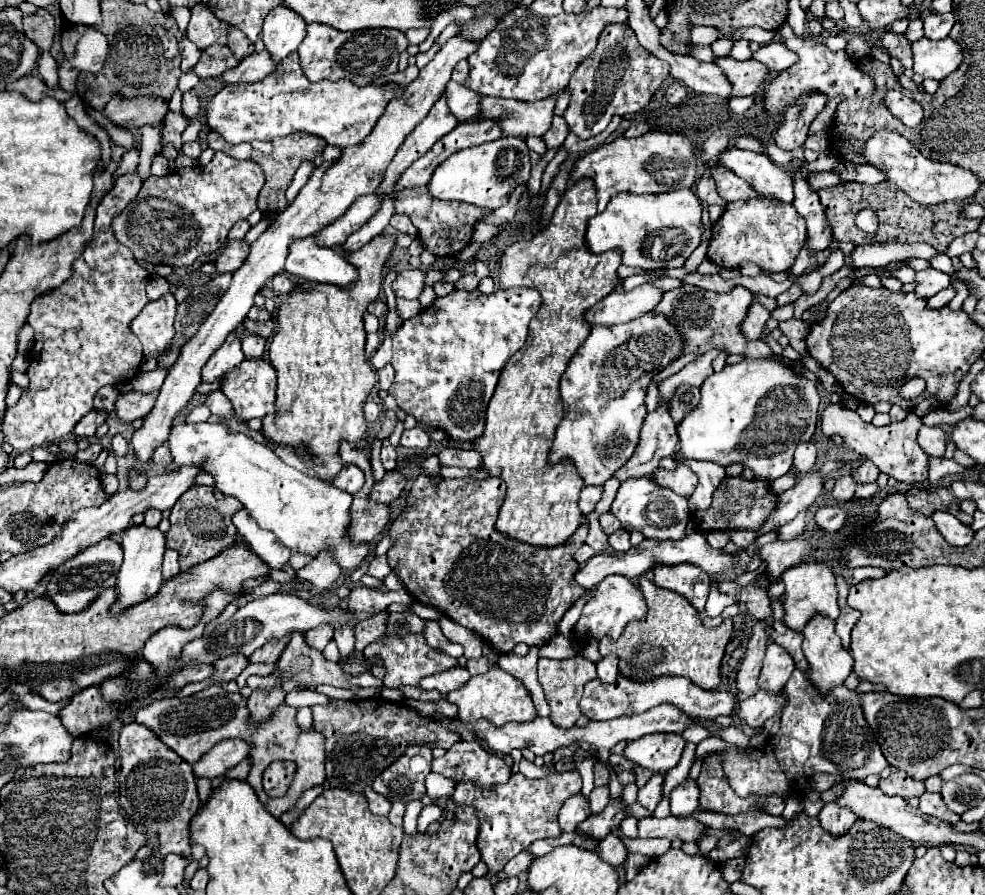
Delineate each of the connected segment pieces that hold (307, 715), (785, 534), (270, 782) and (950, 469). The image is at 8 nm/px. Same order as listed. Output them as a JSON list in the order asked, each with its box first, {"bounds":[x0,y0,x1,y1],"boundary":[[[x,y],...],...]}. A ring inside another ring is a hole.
[{"bounds":[296,708,312,730],"boundary":[[[300,708],[296,714],[296,722],[300,730],[310,730],[312,728],[312,710],[310,708]]]},{"bounds":[778,512,806,540],"boundary":[[[802,512],[792,522],[788,522],[786,526],[782,526],[778,530],[778,540],[794,540],[794,538],[798,538],[804,532],[804,526],[806,526],[806,514]]]},{"bounds":[264,762,294,796],"boundary":[[[274,762],[264,772],[264,790],[270,796],[284,796],[288,792],[292,778],[294,778],[292,762]]]},{"bounds":[920,457,966,487],"boundary":[[[929,457],[929,473],[927,480],[920,484],[926,487],[930,484],[938,484],[942,477],[950,474],[961,474],[966,471],[966,467],[958,464],[953,459]]]}]

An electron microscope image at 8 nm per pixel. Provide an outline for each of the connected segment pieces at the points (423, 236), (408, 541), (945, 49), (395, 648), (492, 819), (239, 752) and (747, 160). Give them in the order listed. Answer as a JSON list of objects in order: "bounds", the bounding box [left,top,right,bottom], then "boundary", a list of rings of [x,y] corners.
[{"bounds":[396,186,488,256],"boundary":[[[426,186],[422,190],[402,190],[396,196],[396,212],[410,216],[412,224],[418,228],[418,236],[426,250],[434,256],[456,256],[462,248],[466,248],[472,240],[474,224],[488,214],[486,208],[474,208],[472,204],[462,202],[438,202],[426,194]]]},{"bounds":[386,472,588,654],"boundary":[[[422,472],[408,492],[406,506],[386,530],[386,536],[394,538],[394,546],[386,552],[388,564],[410,596],[414,596],[412,600],[432,606],[464,628],[480,634],[492,650],[500,654],[510,652],[518,642],[526,642],[528,646],[542,644],[554,634],[556,622],[564,612],[584,594],[584,590],[574,584],[574,574],[580,568],[574,560],[574,552],[584,544],[588,534],[588,526],[582,524],[566,544],[556,548],[528,546],[510,540],[494,530],[504,496],[506,484],[500,478],[446,480],[430,478]]]},{"bounds":[912,38,962,80],"boundary":[[[920,38],[912,42],[914,52],[914,72],[922,78],[944,80],[962,64],[962,50],[952,38],[944,40],[928,40]]]},{"bounds":[366,634,458,688],"boundary":[[[408,634],[404,638],[398,636],[390,636],[390,638],[380,638],[376,644],[370,644],[366,650],[366,656],[374,656],[378,654],[384,660],[384,668],[386,668],[386,676],[384,676],[384,686],[388,688],[398,688],[402,686],[416,686],[420,682],[420,678],[442,672],[446,668],[452,668],[458,664],[456,658],[450,658],[434,648],[430,648],[424,640],[422,634]]]},{"bounds":[454,770,582,874],"boundary":[[[576,770],[552,774],[544,780],[530,780],[518,772],[512,774],[506,784],[494,786],[492,792],[484,792],[476,788],[472,782],[460,782],[456,788],[454,804],[472,806],[476,810],[476,816],[480,820],[476,846],[488,870],[496,874],[510,858],[520,854],[522,848],[528,848],[534,840],[562,834],[562,830],[558,828],[558,812],[566,798],[578,794],[580,788],[582,778]]]},{"bounds":[192,740,250,778],"boundary":[[[222,740],[192,768],[198,778],[218,778],[224,776],[230,768],[234,768],[240,760],[248,758],[248,754],[250,744],[246,740]]]},{"bounds":[718,146,794,202],"boundary":[[[730,146],[718,154],[718,160],[720,166],[734,170],[742,180],[746,180],[756,192],[764,194],[766,198],[776,198],[782,202],[794,200],[792,174],[784,168],[778,168],[762,152],[750,152]]]}]

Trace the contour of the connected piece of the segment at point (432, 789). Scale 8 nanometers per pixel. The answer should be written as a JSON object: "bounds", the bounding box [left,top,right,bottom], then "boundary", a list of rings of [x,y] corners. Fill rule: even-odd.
{"bounds":[426,772,456,798],"boundary":[[[430,772],[426,776],[426,790],[430,798],[450,798],[454,794],[454,788],[456,788],[456,782],[442,774]]]}

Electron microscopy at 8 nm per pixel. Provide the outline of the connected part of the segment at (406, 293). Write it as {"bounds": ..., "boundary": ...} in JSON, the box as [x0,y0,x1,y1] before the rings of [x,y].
{"bounds":[392,270,426,300],"boundary":[[[402,270],[398,274],[398,278],[394,280],[392,288],[396,292],[398,298],[406,298],[406,300],[416,300],[422,294],[424,288],[424,280],[426,280],[426,272],[424,270]]]}

